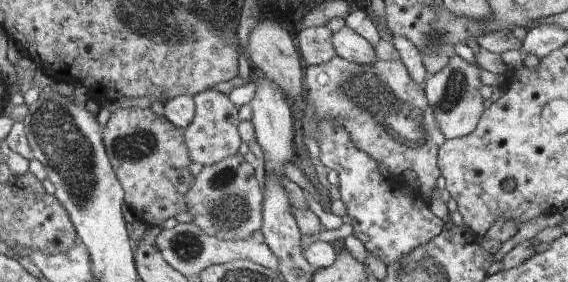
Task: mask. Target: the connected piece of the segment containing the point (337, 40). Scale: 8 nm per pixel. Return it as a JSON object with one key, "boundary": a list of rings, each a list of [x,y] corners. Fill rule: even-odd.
{"boundary":[[[347,26],[332,33],[332,47],[336,51],[336,56],[352,64],[372,65],[378,60],[373,45]]]}

